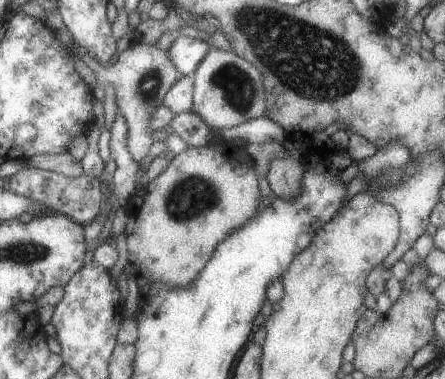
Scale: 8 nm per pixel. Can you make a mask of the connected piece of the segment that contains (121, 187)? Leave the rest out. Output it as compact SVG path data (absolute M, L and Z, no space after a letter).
M116 110L116 115L110 127L110 137L108 149L115 169L112 177L113 196L121 208L127 204L133 196L138 182L139 169L131 155L126 149L126 122L120 110Z

